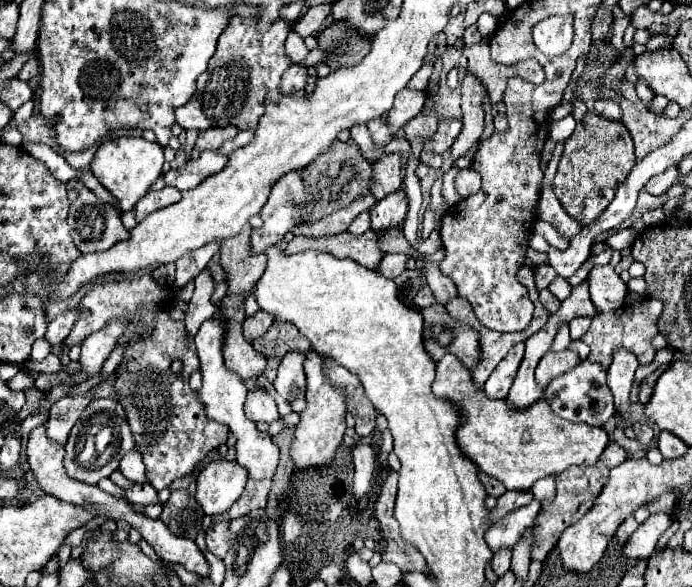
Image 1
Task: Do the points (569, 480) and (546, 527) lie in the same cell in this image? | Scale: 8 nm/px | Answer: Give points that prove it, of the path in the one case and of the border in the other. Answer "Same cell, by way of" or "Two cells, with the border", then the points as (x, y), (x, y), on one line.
Same cell, by way of (567, 505)

